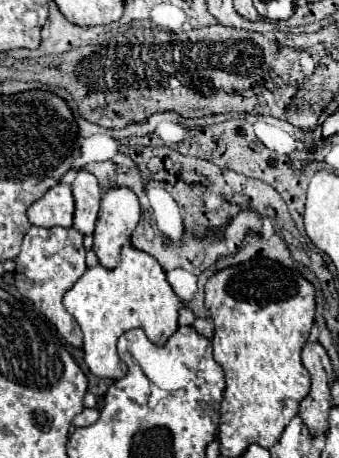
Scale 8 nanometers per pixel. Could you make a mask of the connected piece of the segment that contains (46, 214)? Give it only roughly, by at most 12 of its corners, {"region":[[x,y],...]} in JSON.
{"region":[[59,183],[29,207],[37,227],[71,227],[71,187]]}

